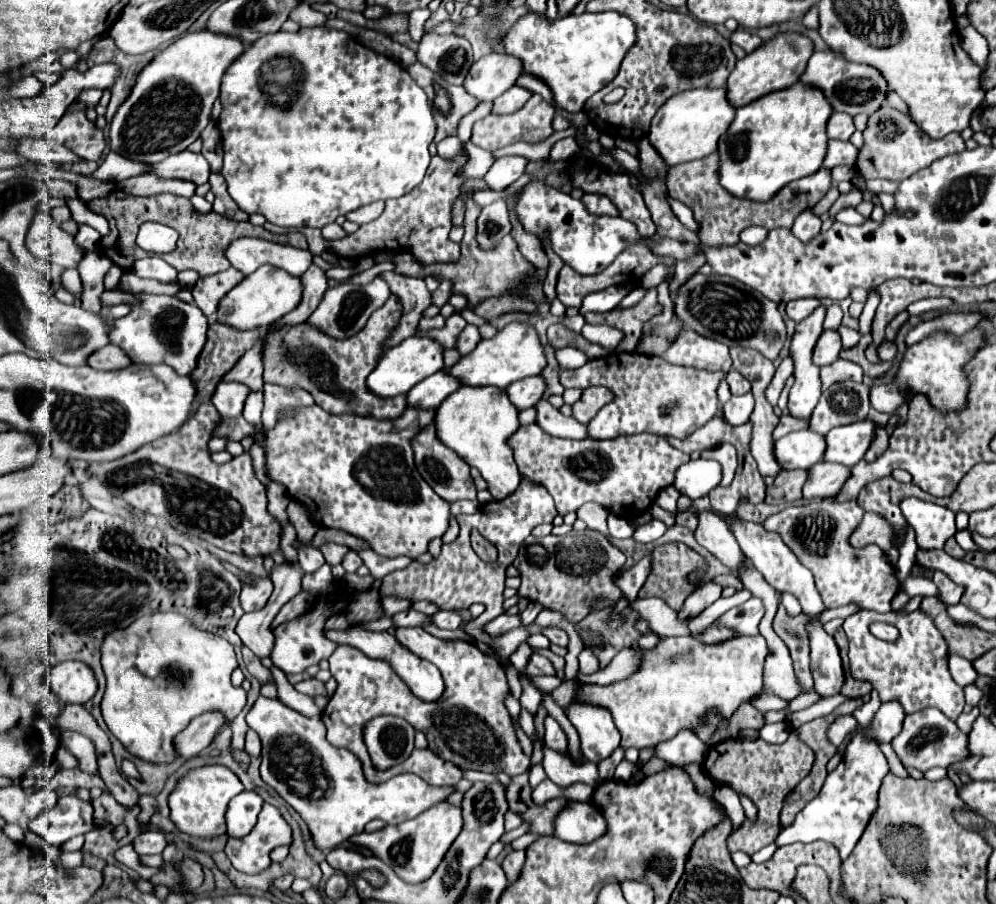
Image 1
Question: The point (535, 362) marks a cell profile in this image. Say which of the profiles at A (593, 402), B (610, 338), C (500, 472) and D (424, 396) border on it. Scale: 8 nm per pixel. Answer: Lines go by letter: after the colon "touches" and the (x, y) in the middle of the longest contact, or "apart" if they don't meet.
A: apart
B: apart
C: touches (485, 385)
D: touches (456, 377)

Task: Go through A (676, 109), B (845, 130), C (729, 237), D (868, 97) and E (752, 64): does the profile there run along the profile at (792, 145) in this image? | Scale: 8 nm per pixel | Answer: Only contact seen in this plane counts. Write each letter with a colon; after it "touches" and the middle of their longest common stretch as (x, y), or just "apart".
A: touches (726, 130)
B: touches (826, 125)
C: touches (755, 199)
D: touches (822, 92)
E: touches (767, 93)

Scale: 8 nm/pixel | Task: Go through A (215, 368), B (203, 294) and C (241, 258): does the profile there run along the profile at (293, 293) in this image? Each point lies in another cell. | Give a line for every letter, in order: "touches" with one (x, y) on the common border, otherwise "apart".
A: touches (235, 327)
B: touches (226, 293)
C: touches (274, 267)

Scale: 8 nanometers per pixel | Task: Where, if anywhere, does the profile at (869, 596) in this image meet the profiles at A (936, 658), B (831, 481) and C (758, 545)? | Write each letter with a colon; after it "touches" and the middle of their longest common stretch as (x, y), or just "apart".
A: touches (875, 611)
B: touches (812, 500)
C: touches (798, 561)

